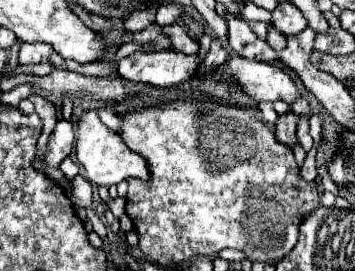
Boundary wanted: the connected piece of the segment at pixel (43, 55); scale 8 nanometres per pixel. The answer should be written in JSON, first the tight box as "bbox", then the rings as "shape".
{"bbox":[18,43,54,65],"shape":[[[22,43],[20,53],[18,53],[18,63],[20,65],[32,65],[32,63],[48,61],[52,51],[54,49],[48,43]]]}

